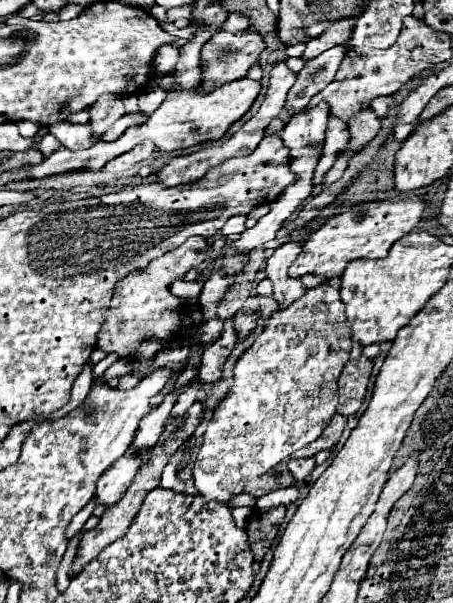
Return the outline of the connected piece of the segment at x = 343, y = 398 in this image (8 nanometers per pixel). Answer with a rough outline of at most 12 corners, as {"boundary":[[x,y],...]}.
{"boundary":[[364,355],[346,363],[338,381],[338,413],[360,409],[372,361]]}

